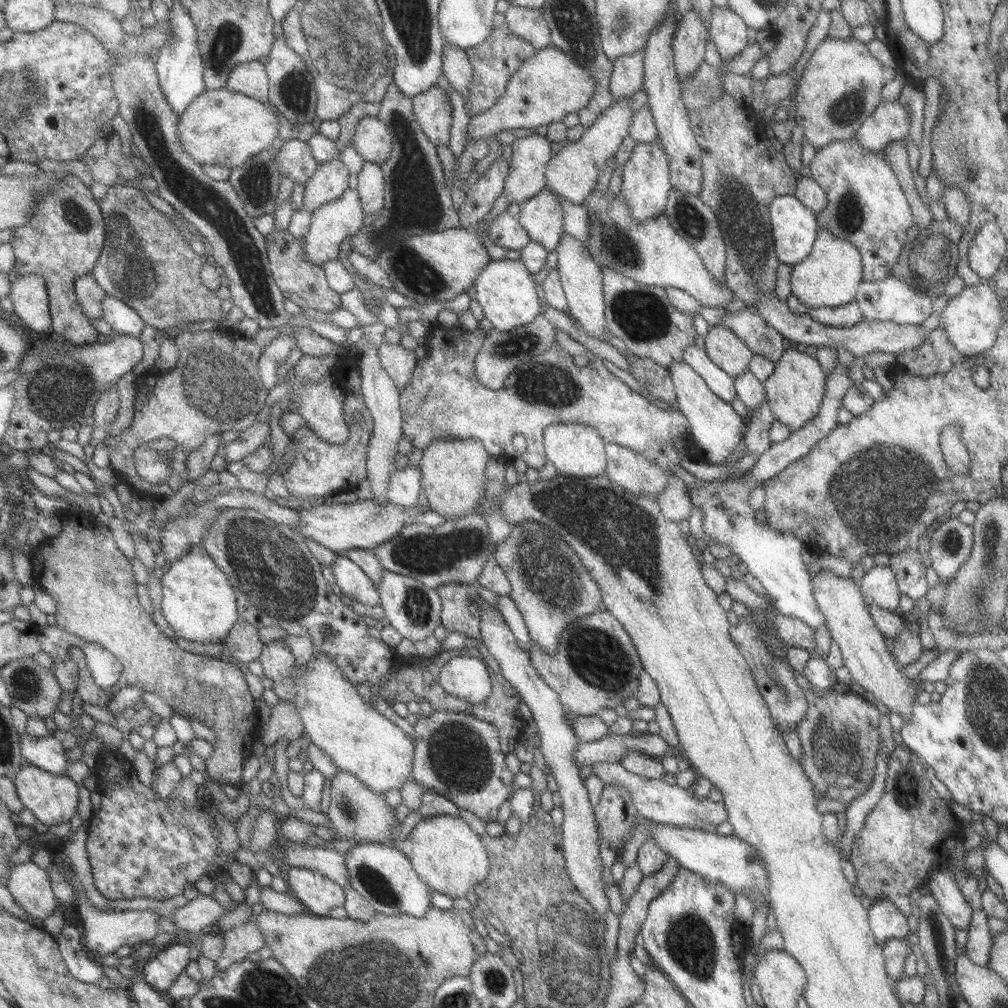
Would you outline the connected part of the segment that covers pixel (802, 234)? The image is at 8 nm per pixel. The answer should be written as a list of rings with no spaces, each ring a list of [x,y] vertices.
[[[781,195],[771,200],[768,216],[777,260],[786,265],[797,264],[807,256],[815,240],[815,213],[793,195]]]

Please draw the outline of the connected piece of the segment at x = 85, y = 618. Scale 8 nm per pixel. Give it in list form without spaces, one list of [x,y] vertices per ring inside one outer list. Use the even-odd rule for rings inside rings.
[[[75,501],[63,511],[61,521],[61,532],[32,548],[32,554],[29,556],[31,564],[35,564],[37,582],[57,599],[56,624],[83,641],[101,644],[123,662],[125,670],[118,687],[137,686],[146,692],[158,694],[173,706],[178,714],[193,715],[198,721],[212,728],[217,734],[217,739],[213,741],[213,755],[205,761],[207,777],[221,784],[223,788],[233,786],[243,789],[242,772],[248,758],[245,748],[254,747],[263,725],[253,703],[255,698],[249,692],[243,672],[229,661],[216,659],[207,654],[186,652],[159,630],[152,614],[147,614],[139,602],[133,566],[129,557],[121,552],[113,531],[104,527],[93,514],[85,513],[79,502]]]

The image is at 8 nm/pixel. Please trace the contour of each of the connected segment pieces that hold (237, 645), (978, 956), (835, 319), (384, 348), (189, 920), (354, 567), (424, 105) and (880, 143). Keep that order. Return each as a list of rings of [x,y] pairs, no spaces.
[[[242,617],[226,636],[224,642],[229,652],[245,665],[258,660],[263,652],[263,646],[266,645],[259,638],[259,629]]]
[[[975,909],[970,916],[966,928],[966,944],[964,956],[973,964],[983,966],[989,959],[992,946],[991,934],[987,929],[988,916],[981,909]]]
[[[854,300],[833,308],[809,308],[807,314],[818,324],[832,328],[849,328],[862,320],[859,305]]]
[[[380,344],[378,354],[381,360],[381,367],[396,382],[397,387],[402,391],[412,380],[418,358],[415,352],[403,348],[401,344]]]
[[[199,894],[195,899],[181,902],[172,914],[173,922],[182,931],[202,935],[203,928],[215,924],[221,916],[227,914],[227,907],[219,899]]]
[[[337,555],[331,569],[335,580],[334,586],[351,602],[361,603],[365,607],[380,605],[380,591],[372,577],[347,555]]]
[[[437,85],[413,97],[415,118],[422,132],[435,146],[448,146],[453,124],[449,96]]]
[[[897,100],[879,103],[873,112],[864,118],[859,128],[851,136],[861,149],[869,153],[882,151],[891,140],[901,140],[908,136],[910,128],[907,107]]]

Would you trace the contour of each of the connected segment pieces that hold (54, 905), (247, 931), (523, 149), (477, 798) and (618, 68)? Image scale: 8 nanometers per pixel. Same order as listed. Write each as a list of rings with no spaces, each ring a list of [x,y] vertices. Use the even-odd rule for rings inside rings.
[[[32,861],[14,866],[7,875],[7,889],[30,920],[40,923],[60,909],[60,901],[52,888],[49,870]]]
[[[260,901],[255,903],[246,923],[224,932],[225,949],[222,958],[216,962],[217,971],[226,971],[231,965],[248,959],[249,954],[257,953],[266,946],[265,935],[257,923],[263,910],[264,906]]]
[[[518,134],[512,143],[511,160],[505,175],[501,196],[509,203],[522,204],[545,187],[545,165],[555,147],[542,136]]]
[[[433,710],[429,715],[418,714],[415,723],[416,754],[412,777],[423,790],[439,793],[457,804],[461,809],[475,815],[482,823],[492,823],[497,816],[497,808],[511,792],[511,774],[503,764],[503,754],[499,752],[497,728],[469,713],[443,713]]]
[[[643,52],[617,57],[612,60],[609,74],[608,90],[613,101],[621,97],[631,97],[642,88]]]

